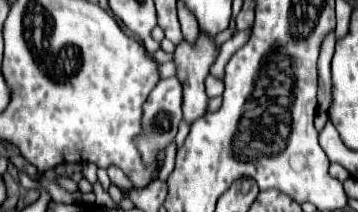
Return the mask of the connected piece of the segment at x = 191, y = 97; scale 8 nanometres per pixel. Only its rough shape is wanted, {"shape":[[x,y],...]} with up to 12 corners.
{"shape":[[210,35],[174,51],[182,113],[194,123],[208,109],[204,79],[218,57]]}

